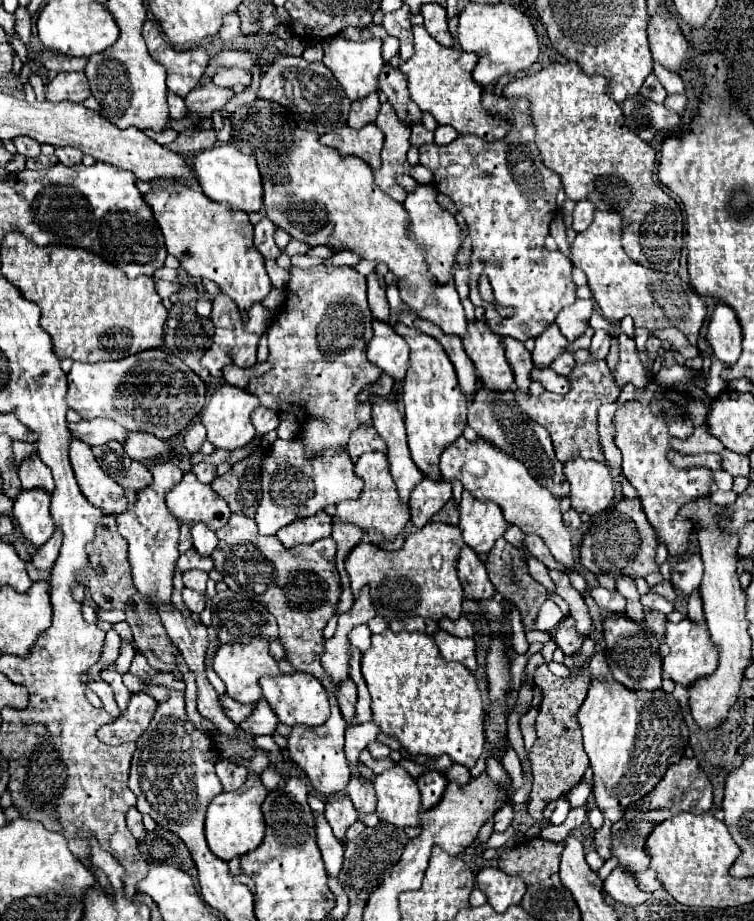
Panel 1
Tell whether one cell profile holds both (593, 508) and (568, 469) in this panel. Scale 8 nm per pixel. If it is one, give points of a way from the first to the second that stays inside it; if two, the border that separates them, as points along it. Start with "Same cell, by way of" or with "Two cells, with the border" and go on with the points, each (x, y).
Same cell, by way of (583, 494)

